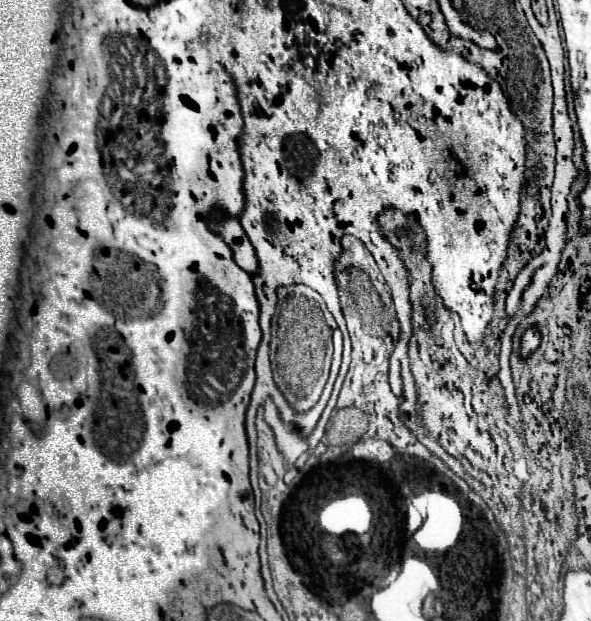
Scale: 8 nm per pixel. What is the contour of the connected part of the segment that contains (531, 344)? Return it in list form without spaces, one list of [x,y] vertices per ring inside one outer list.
[[[530,327],[522,339],[522,355],[532,353],[538,345],[540,345],[540,331],[536,327]]]

